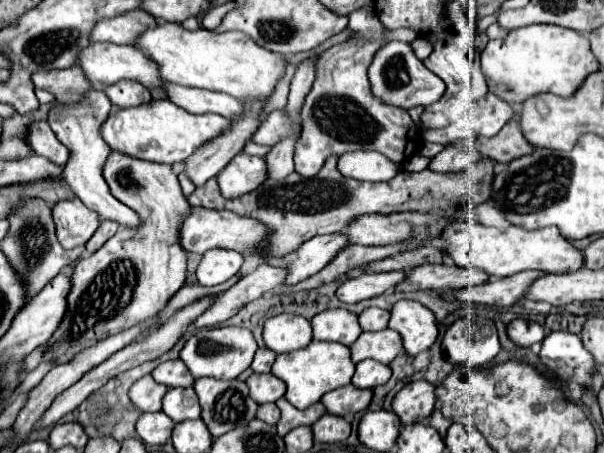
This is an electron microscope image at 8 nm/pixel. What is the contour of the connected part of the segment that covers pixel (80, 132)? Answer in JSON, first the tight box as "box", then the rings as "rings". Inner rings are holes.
{"box":[48,88,140,228],"rings":[[[92,88],[92,90],[88,90],[88,94],[84,94],[82,100],[56,102],[48,112],[48,124],[50,124],[52,132],[56,132],[56,138],[70,150],[70,158],[64,166],[64,180],[68,180],[72,192],[88,208],[98,212],[100,218],[118,222],[128,228],[136,228],[136,226],[140,226],[138,214],[110,194],[108,184],[102,176],[102,166],[110,154],[110,146],[100,138],[100,124],[108,118],[110,106],[112,104],[110,104],[108,96],[104,94],[104,90]]]}

